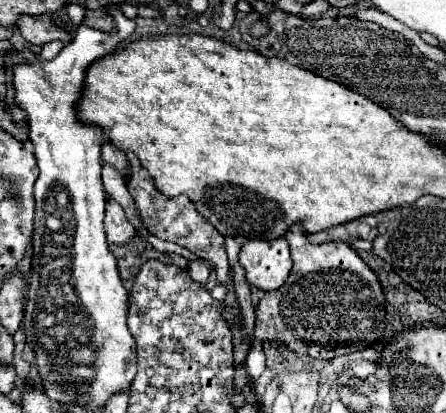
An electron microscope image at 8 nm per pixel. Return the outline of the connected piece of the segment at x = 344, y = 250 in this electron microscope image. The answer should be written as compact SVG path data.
M299 222L287 230L285 240L291 246L293 268L291 268L287 282L281 288L267 292L259 300L259 304L255 308L257 322L255 322L255 332L253 332L253 344L263 346L263 342L267 342L267 340L283 340L297 354L309 354L313 358L335 358L341 354L357 352L361 346L365 348L365 346L377 342L383 332L381 324L385 318L385 314L383 314L385 298L383 298L377 276L357 256L357 252L353 252L351 246L345 242L311 244Z

